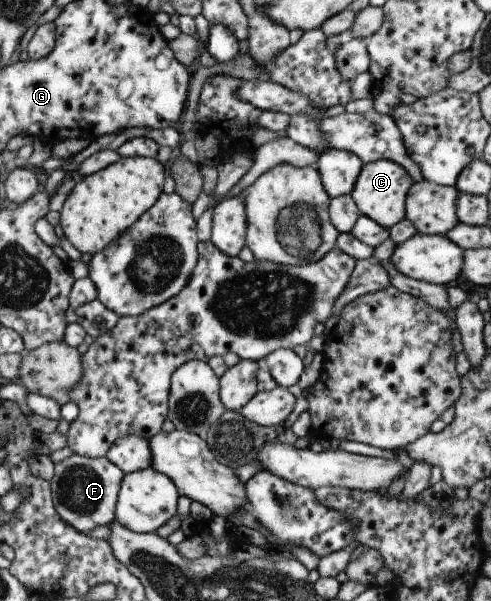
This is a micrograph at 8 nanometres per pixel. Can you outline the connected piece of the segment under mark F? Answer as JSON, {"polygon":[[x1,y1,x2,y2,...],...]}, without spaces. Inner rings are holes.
{"polygon":[[70,455,54,465,54,476,49,482,52,506,58,517,80,533,114,521,117,493,122,481,122,471,108,459]]}

